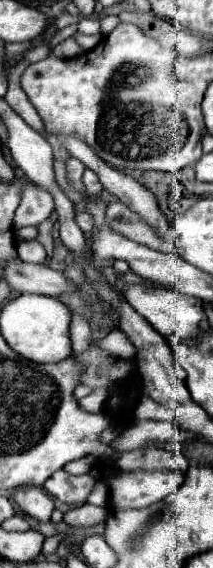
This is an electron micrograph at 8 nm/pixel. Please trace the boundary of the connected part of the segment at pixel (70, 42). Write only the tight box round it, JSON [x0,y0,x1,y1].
[50,37,82,59]

